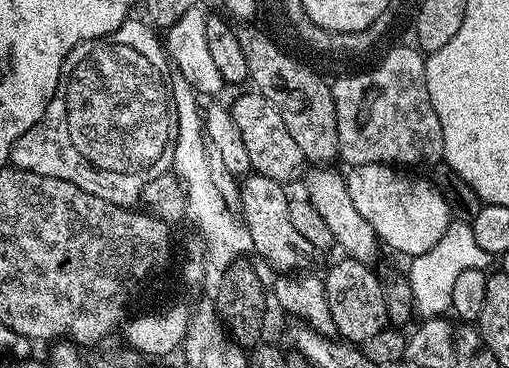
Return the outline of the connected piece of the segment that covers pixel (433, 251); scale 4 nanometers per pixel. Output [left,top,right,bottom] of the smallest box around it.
[408,220,493,318]

